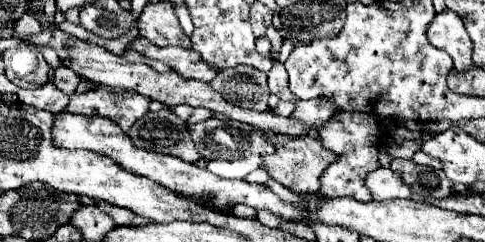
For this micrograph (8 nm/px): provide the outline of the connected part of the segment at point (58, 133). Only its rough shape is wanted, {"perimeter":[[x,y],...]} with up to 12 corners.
{"perimeter":[[63,110],[53,146],[109,156],[123,170],[217,206],[247,204],[311,224],[267,186],[131,146],[105,116]]}

